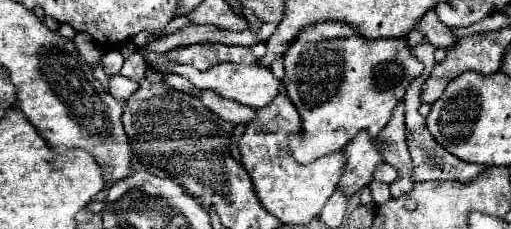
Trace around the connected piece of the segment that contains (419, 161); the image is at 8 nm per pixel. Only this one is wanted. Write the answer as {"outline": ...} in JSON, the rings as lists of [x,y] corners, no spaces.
{"outline":[[[428,129],[418,135],[410,135],[408,149],[414,163],[414,181],[434,181],[434,179],[456,179],[470,181],[474,175],[484,171],[482,165],[464,163],[454,159],[444,147],[440,147]]]}

